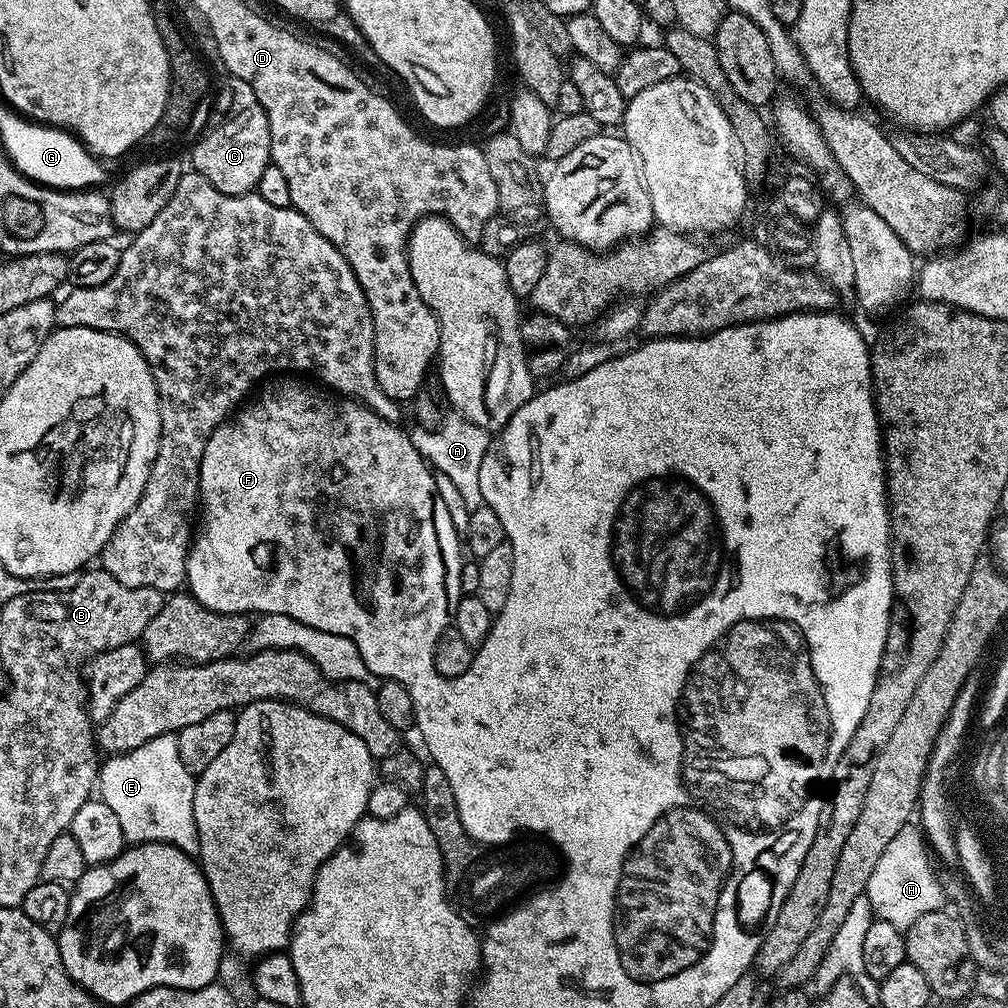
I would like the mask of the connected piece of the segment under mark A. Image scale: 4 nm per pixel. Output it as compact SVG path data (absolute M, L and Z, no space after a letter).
M463 418L455 419L445 419L440 428L413 427L414 430L411 429L410 435L421 458L427 461L436 472L446 474L446 478L450 478L450 482L454 482L458 494L462 494L466 506L474 509L484 504L482 458L486 458L490 436L483 428L474 426L474 422Z

